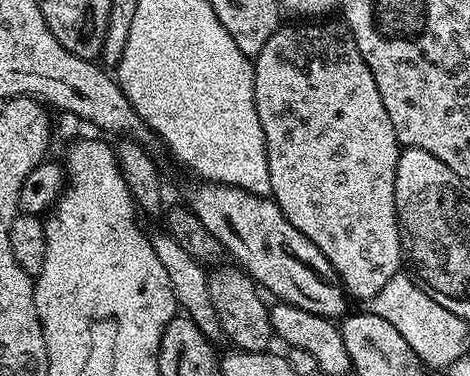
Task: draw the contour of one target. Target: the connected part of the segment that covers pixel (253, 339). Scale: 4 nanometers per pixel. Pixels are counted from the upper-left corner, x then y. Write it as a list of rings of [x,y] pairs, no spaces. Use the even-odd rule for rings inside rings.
[[[227,263],[221,269],[208,273],[210,300],[217,312],[218,323],[229,346],[242,351],[265,351],[274,341],[272,314],[269,302],[264,302],[255,281],[235,263]]]

